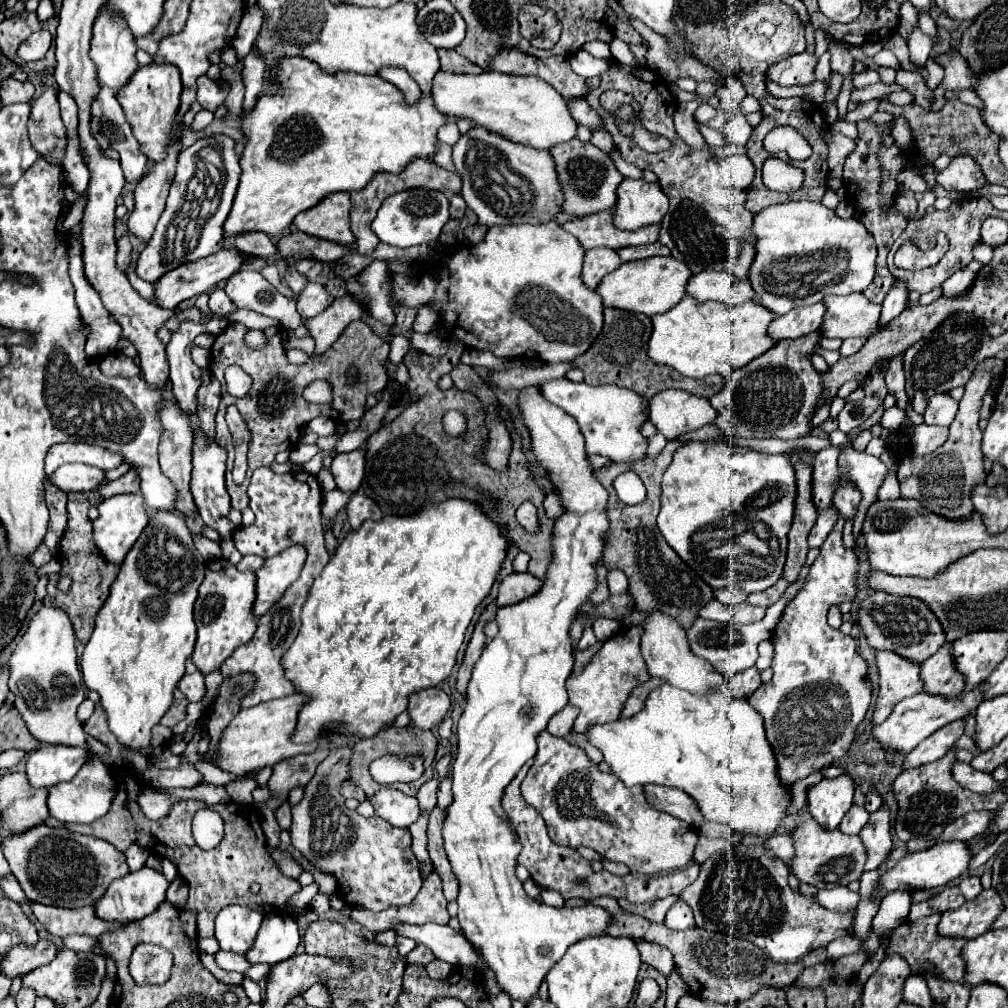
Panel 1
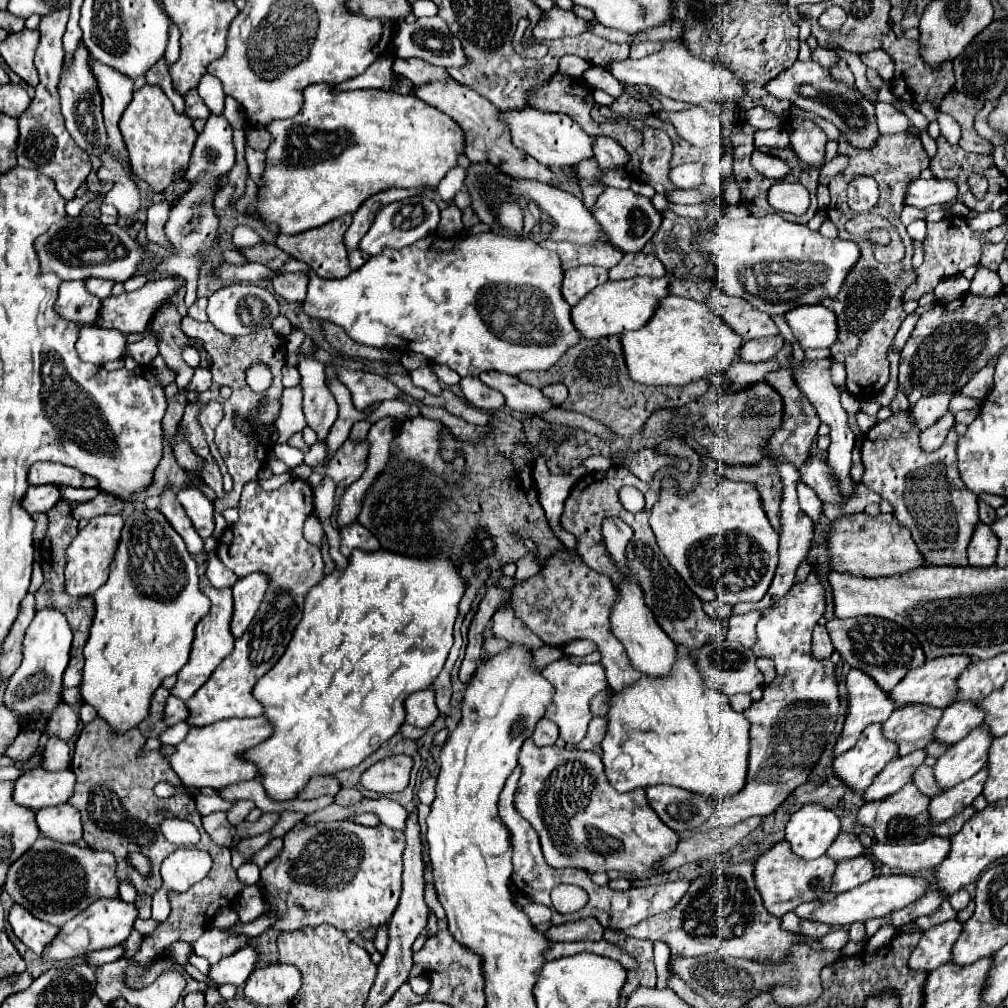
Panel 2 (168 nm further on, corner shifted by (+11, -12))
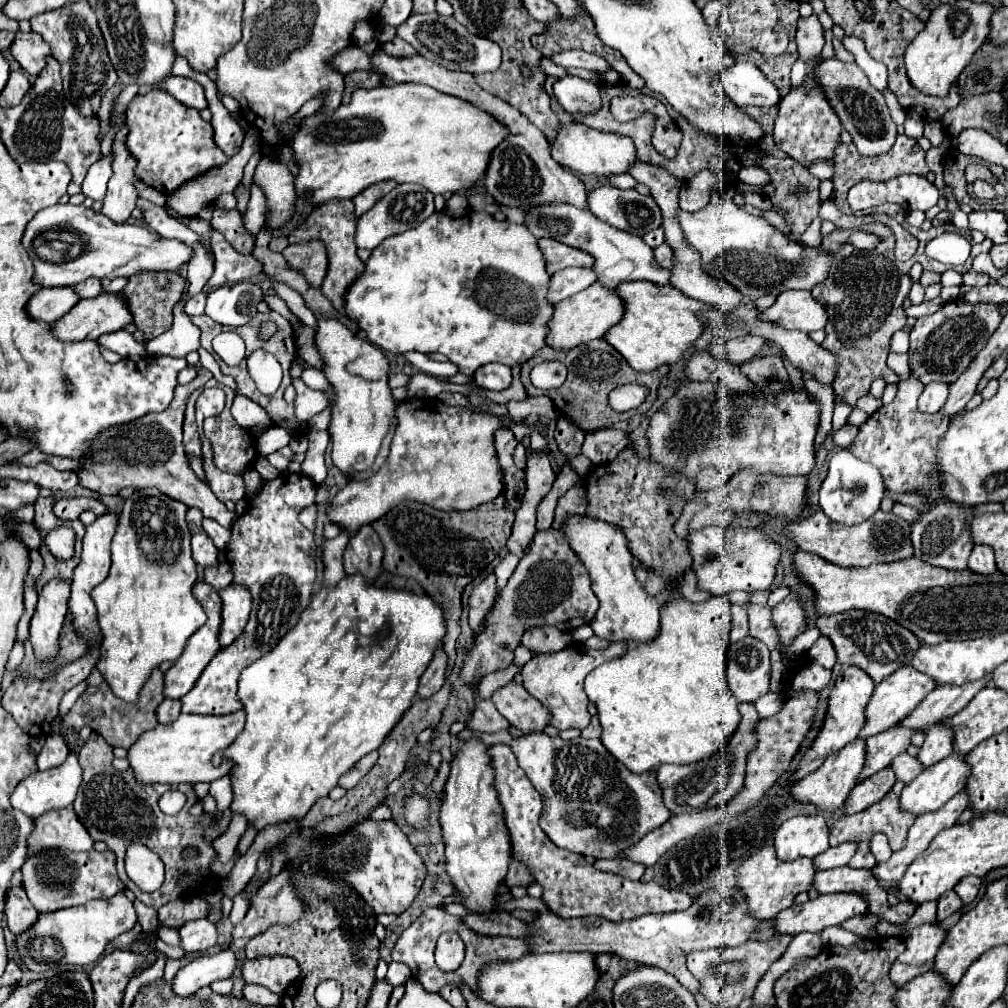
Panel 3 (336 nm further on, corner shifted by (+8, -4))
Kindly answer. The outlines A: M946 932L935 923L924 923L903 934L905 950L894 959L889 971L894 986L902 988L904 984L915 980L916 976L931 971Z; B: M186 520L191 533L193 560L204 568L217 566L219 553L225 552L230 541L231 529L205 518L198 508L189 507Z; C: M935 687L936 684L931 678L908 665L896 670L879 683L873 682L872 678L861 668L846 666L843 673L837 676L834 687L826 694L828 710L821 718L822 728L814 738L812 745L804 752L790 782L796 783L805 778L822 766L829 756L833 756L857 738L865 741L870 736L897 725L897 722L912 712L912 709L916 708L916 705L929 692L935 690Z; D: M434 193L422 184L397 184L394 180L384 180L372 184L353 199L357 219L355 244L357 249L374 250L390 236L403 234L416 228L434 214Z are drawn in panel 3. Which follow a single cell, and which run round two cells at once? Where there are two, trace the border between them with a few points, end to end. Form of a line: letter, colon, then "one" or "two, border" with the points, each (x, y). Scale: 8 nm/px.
A: one
B: two, border (205, 518), (202, 521), (203, 529), (219, 552)
C: two, border (875, 683), (872, 693), (865, 704), (863, 725), (857, 733), (857, 737)
D: two, border (397, 184), (376, 201), (356, 218)

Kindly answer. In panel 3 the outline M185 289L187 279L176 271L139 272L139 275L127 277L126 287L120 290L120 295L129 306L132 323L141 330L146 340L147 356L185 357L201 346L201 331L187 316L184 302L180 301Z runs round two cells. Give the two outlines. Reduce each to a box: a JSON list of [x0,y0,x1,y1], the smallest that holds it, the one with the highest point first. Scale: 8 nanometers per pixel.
[[120,271,187,340],[145,301,201,357]]

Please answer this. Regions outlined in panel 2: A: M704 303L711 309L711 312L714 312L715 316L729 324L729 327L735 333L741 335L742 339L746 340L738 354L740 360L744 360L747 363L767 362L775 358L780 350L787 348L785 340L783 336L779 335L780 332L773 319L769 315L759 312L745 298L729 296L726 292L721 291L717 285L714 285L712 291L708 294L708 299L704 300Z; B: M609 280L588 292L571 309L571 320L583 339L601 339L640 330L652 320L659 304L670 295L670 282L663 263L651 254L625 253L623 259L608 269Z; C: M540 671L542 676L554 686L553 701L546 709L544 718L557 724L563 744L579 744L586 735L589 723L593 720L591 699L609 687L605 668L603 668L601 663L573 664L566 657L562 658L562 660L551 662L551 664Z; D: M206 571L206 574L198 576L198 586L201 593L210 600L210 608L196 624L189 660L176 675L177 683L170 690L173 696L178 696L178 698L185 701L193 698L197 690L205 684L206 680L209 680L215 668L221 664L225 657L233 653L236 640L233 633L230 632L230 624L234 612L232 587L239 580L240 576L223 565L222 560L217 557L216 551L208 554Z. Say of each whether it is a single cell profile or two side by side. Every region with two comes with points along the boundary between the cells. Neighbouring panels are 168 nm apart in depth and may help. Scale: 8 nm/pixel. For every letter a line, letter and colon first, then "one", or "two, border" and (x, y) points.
A: two, border (778, 335), (757, 336), (746, 341)
B: two, border (666, 276), (651, 277), (638, 275), (628, 278), (610, 279)
C: one
D: two, border (206, 574), (208, 581), (213, 586), (217, 588), (231, 588)

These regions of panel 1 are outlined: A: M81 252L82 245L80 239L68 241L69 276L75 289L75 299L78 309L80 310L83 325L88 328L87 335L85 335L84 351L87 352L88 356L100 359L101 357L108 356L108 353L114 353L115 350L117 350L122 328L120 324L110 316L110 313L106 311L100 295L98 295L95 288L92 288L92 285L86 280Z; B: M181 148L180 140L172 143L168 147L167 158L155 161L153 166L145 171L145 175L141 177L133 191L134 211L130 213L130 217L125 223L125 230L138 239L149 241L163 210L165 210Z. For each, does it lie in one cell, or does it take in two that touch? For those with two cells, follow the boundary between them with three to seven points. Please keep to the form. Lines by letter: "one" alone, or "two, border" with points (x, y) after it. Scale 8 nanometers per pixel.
A: one
B: one

